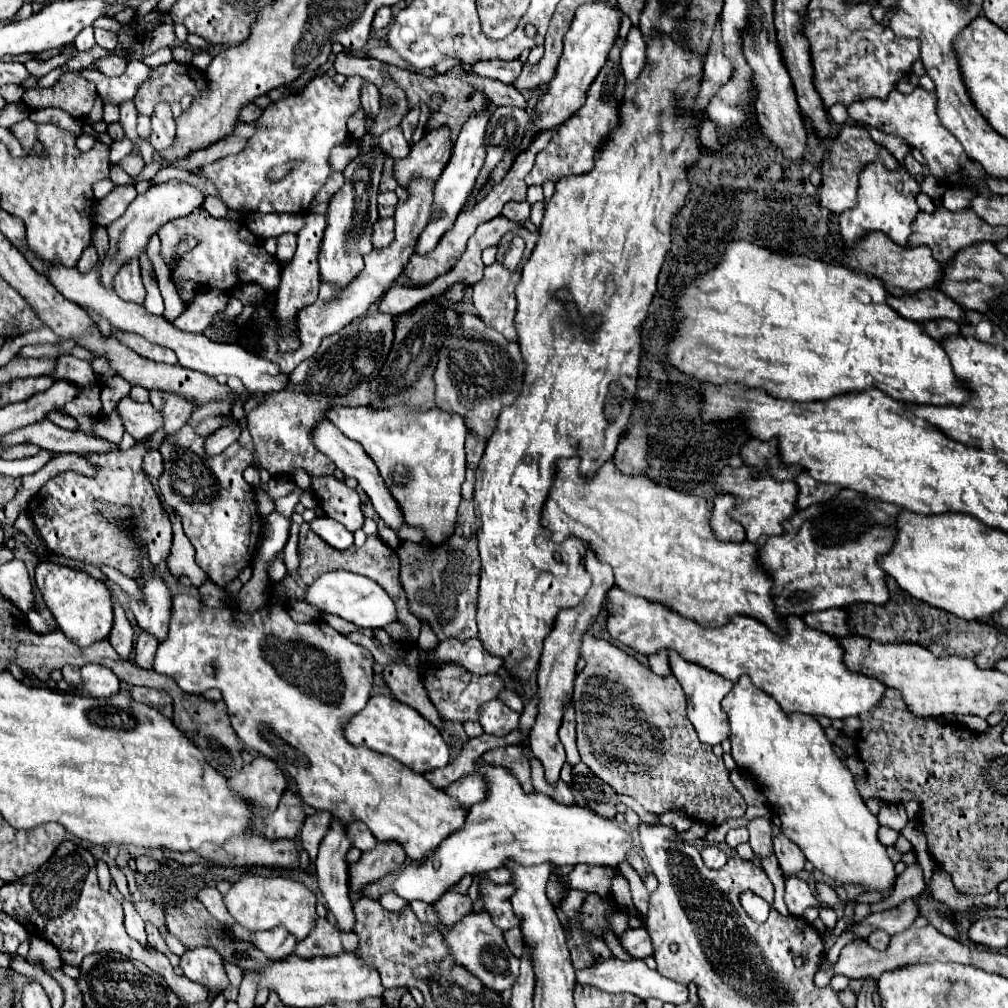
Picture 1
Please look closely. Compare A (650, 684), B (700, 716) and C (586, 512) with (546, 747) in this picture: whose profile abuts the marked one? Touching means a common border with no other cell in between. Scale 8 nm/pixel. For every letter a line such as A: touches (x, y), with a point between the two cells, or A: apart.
A: touches (573, 687)
B: apart
C: touches (605, 563)

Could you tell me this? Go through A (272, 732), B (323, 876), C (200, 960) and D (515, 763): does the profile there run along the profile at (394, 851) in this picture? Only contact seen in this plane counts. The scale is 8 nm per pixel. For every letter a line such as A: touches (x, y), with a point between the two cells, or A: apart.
A: touches (399, 845)
B: touches (348, 878)
C: apart
D: apart

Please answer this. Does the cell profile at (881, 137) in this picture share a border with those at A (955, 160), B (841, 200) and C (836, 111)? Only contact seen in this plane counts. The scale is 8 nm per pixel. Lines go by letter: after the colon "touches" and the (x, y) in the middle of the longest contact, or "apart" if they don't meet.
A: touches (887, 132)
B: touches (879, 143)
C: apart

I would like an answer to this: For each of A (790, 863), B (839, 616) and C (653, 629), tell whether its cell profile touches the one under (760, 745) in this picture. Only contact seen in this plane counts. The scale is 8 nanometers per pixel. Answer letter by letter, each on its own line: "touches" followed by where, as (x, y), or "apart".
A: touches (796, 844)
B: apart
C: touches (773, 698)

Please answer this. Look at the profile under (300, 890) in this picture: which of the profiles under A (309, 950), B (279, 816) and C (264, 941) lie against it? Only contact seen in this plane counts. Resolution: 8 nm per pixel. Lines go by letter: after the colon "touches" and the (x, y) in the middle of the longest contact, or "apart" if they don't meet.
A: touches (310, 933)
B: apart
C: touches (281, 927)

